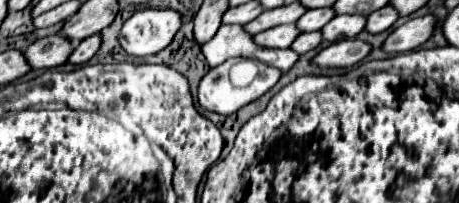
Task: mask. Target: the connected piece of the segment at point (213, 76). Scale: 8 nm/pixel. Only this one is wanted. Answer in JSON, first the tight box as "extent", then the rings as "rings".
{"extent":[197,58,281,116],"rings":[[[231,58],[231,60],[223,62],[221,66],[211,68],[201,78],[197,98],[199,98],[199,104],[205,110],[229,116],[229,114],[237,112],[239,108],[243,108],[245,104],[249,104],[249,102],[257,100],[259,96],[263,96],[267,90],[271,90],[277,84],[279,76],[281,76],[281,72],[273,70],[273,66],[257,62],[259,74],[255,76],[255,80],[249,86],[237,88],[229,82],[229,68],[231,68],[233,62],[235,60]]]}

